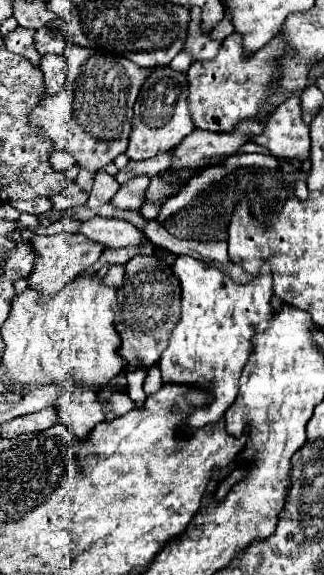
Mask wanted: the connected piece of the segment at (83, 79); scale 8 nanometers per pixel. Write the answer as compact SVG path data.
M67 44L65 48L65 58L67 58L67 84L65 90L61 90L55 96L43 98L49 100L47 106L41 106L41 120L39 120L39 106L35 106L29 114L29 126L31 128L41 128L43 136L53 142L55 148L67 150L75 162L91 172L97 172L105 168L107 164L113 162L115 156L123 154L129 142L129 130L131 130L131 118L133 118L133 104L137 100L137 94L149 74L157 68L165 66L153 66L153 68L141 68L133 64L129 58L117 56L117 54L105 54L95 48L85 48L79 44Z

